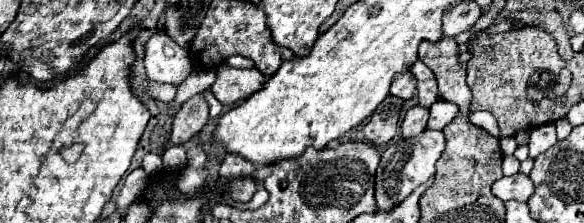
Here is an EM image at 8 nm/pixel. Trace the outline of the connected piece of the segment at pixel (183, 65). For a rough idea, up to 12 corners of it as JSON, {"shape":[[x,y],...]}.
{"shape":[[165,32],[145,46],[147,78],[179,86],[193,70],[189,50]]}

